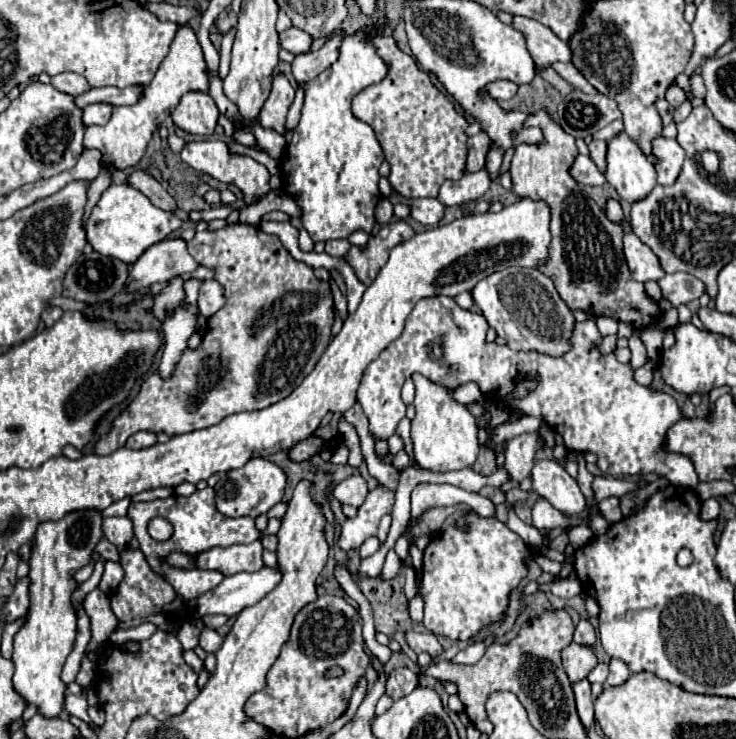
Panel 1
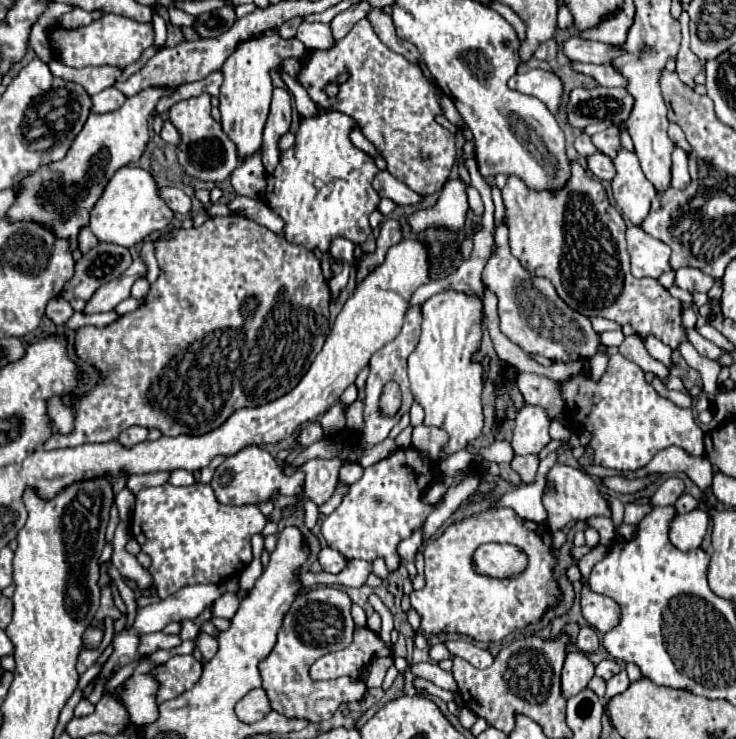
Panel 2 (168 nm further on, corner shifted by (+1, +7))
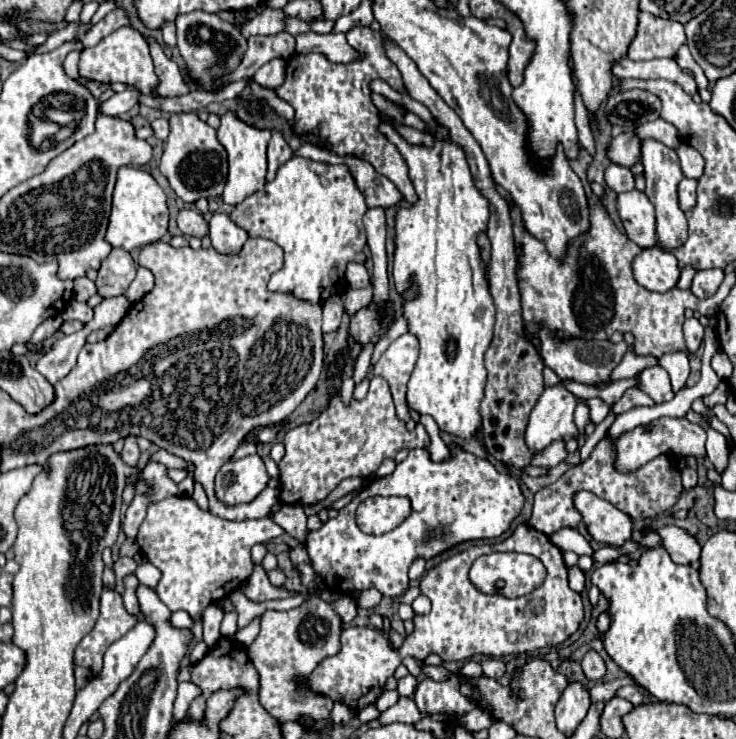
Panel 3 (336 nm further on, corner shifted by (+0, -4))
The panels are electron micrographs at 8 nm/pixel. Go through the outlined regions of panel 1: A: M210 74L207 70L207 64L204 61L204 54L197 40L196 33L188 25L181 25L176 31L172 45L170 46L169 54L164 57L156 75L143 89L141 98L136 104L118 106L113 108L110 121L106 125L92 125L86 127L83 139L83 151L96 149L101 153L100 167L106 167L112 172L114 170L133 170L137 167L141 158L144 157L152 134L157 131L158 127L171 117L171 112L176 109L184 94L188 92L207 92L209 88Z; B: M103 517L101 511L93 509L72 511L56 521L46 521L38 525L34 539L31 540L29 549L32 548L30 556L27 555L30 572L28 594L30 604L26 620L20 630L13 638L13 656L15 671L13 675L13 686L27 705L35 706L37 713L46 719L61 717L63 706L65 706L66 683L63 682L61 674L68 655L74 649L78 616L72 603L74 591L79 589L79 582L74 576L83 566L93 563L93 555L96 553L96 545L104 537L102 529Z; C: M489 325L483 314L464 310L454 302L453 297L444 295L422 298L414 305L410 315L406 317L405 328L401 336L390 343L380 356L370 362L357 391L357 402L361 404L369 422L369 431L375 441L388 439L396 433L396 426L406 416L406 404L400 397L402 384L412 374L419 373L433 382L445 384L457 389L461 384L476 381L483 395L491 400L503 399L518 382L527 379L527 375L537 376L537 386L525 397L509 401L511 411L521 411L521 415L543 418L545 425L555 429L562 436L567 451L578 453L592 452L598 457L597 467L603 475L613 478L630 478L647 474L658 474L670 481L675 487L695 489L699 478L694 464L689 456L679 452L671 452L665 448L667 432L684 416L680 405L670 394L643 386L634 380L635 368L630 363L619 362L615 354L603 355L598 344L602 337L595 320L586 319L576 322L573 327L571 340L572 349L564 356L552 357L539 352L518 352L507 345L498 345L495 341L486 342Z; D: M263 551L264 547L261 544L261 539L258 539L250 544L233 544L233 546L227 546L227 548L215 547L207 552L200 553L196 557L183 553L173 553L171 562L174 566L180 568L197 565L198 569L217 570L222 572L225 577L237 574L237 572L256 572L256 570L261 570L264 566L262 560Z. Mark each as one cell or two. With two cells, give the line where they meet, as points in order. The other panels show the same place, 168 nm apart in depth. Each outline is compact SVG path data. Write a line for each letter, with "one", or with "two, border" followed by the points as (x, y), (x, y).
A: one
B: one
C: one
D: one

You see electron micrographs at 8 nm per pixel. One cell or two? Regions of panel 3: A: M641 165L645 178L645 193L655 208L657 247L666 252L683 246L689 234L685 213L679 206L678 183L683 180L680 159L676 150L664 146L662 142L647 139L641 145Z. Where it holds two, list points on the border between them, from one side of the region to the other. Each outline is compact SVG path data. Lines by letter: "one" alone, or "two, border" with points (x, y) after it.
A: one

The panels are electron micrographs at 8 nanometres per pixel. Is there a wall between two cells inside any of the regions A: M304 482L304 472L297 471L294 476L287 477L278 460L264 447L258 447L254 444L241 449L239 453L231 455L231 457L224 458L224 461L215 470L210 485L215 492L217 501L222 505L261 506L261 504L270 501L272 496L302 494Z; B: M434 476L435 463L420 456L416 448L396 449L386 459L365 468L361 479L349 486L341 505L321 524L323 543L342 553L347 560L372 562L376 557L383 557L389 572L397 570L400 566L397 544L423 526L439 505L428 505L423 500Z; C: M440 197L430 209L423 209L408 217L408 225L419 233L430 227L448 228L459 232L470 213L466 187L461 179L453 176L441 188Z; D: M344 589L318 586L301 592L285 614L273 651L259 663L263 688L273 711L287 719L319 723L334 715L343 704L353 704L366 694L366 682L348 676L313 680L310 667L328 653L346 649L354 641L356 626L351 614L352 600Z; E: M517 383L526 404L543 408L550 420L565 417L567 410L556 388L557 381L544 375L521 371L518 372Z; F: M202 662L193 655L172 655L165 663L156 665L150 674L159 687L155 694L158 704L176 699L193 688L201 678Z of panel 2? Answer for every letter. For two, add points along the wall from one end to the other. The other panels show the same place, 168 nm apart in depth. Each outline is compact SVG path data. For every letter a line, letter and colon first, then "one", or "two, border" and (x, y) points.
A: one
B: one
C: one
D: one
E: one
F: one

